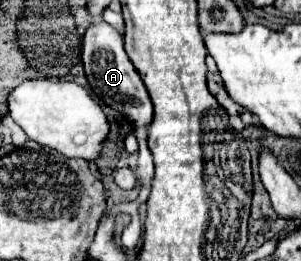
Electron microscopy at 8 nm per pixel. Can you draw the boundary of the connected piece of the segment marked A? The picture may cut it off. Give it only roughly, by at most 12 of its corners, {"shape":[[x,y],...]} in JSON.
{"shape":[[105,21],[85,31],[91,89],[135,127],[151,123],[149,93]]}

